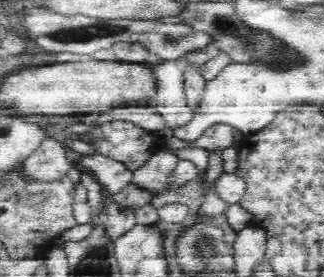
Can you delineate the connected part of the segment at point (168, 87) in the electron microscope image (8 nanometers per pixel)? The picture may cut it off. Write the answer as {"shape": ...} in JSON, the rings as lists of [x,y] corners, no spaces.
{"shape":[[[159,62],[155,64],[160,87],[157,94],[147,104],[155,106],[163,117],[165,129],[171,134],[185,128],[185,120],[191,120],[191,108],[187,106],[185,88],[183,88],[183,73],[177,67],[177,62]]]}

